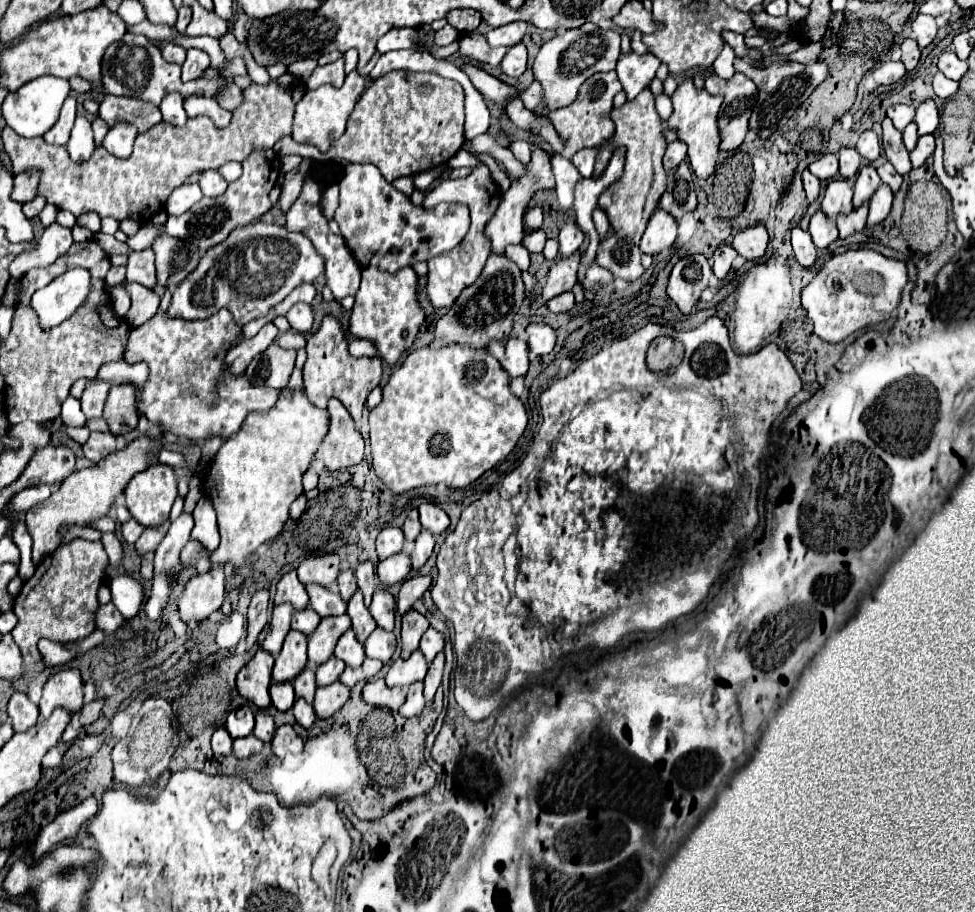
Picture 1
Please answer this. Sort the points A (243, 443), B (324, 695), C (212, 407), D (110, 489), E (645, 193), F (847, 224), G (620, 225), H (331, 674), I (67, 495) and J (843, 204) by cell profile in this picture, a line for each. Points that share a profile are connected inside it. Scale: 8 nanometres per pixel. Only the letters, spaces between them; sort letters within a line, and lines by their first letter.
A
B
C
D I
E G
F
H
J

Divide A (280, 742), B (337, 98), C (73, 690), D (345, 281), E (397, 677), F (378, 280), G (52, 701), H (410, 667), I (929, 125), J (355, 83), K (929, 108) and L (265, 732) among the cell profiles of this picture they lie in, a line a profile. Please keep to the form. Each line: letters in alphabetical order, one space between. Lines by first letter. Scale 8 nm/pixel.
A
B J
C G
D
E H
F
I K
L

